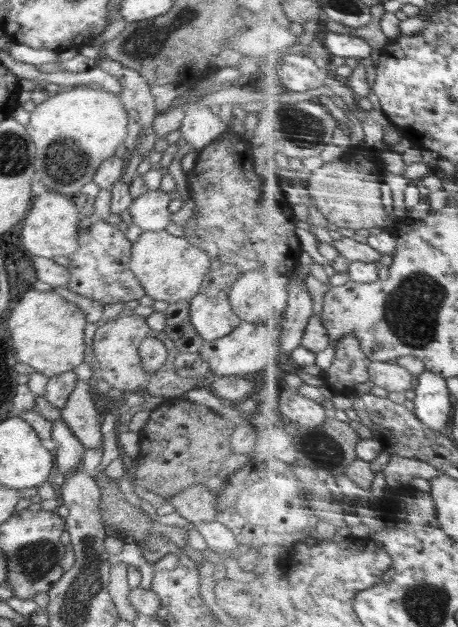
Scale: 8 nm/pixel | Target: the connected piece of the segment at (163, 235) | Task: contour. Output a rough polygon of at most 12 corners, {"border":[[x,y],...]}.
{"border":[[167,230],[143,231],[129,269],[149,297],[190,301],[210,264]]}

